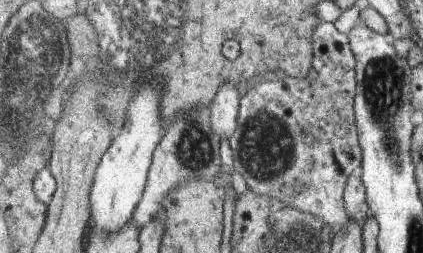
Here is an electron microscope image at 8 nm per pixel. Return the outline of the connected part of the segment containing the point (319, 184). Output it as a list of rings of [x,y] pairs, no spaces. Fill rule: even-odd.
[[[323,22],[316,27],[314,39],[314,64],[312,72],[299,79],[283,73],[274,80],[257,83],[240,98],[238,126],[230,139],[234,168],[256,194],[269,196],[287,206],[297,207],[307,213],[323,217],[334,232],[344,228],[351,220],[344,193],[353,169],[362,165],[362,146],[354,110],[357,95],[357,58],[353,53],[349,34],[344,34],[332,23]]]

